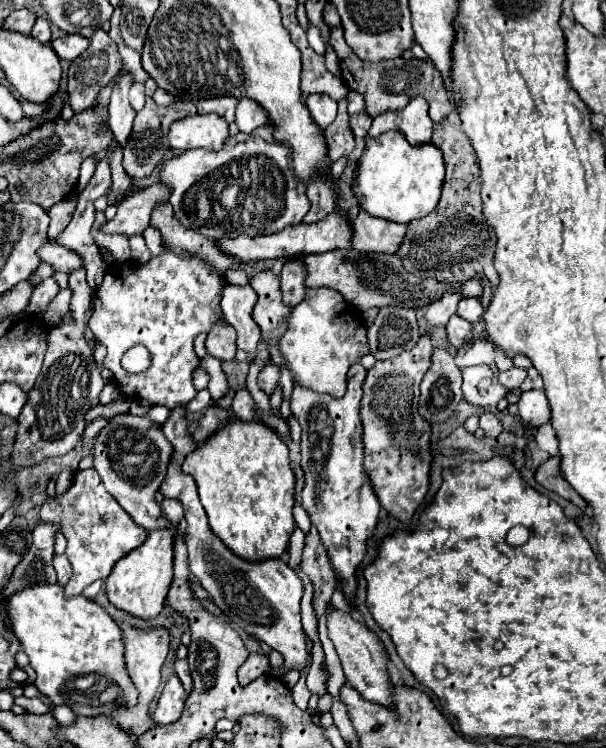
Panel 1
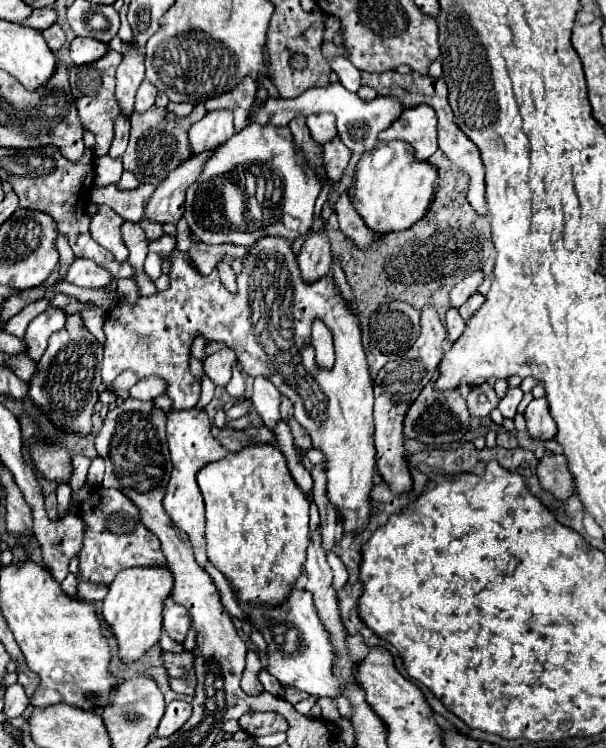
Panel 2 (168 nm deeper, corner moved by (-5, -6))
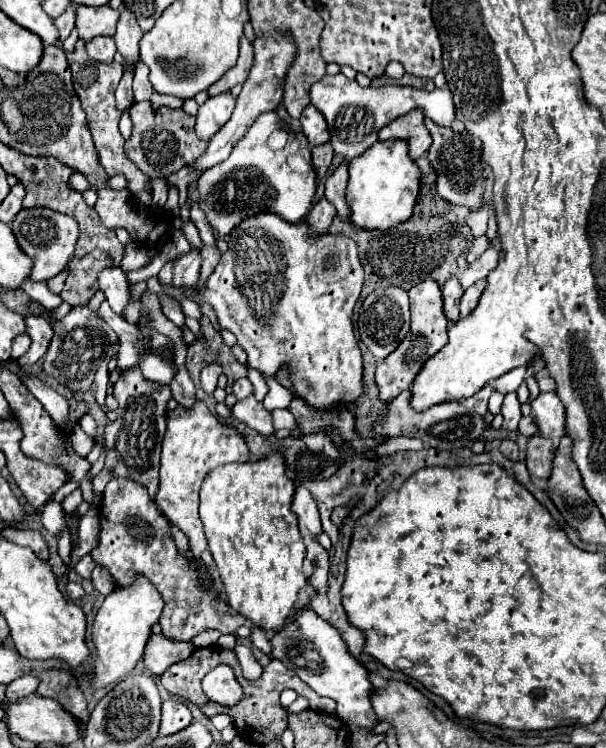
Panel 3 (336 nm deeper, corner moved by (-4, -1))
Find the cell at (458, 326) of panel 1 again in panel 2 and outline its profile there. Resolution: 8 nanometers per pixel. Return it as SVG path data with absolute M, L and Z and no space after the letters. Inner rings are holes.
M449 308L445 322L447 322L447 340L449 340L449 344L451 344L451 342L455 342L455 340L461 336L461 332L465 330L465 320L459 316L459 312L457 312L455 308Z

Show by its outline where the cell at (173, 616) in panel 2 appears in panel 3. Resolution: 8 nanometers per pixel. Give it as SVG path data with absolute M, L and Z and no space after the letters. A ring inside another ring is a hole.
M112 479L106 485L100 501L100 539L90 555L96 565L110 571L120 587L130 585L134 573L144 573L154 583L164 599L162 633L172 641L192 641L206 627L234 633L246 623L246 617L228 613L228 605L220 603L214 591L200 589L194 567L174 549L168 521L150 501L144 485L130 479Z

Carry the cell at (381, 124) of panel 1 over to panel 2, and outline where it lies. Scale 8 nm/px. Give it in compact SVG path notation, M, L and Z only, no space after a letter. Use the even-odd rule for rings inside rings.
M421 104L421 106L405 110L401 118L389 126L389 130L383 130L379 134L379 140L409 142L417 152L417 160L425 162L435 150L438 150L436 126L435 110L431 110L431 106L427 104Z

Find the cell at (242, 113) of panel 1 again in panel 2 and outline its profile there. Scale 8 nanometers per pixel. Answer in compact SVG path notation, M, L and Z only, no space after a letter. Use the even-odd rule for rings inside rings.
M333 82L325 88L311 88L305 90L299 98L285 100L285 98L269 98L263 106L257 108L253 122L257 124L273 124L273 126L285 126L293 118L307 117L317 112L331 112L337 118L337 134L341 142L351 150L351 154L363 154L375 148L377 134L381 130L387 130L401 114L405 106L395 96L375 96L373 100L363 100L357 94L343 88L339 82Z

